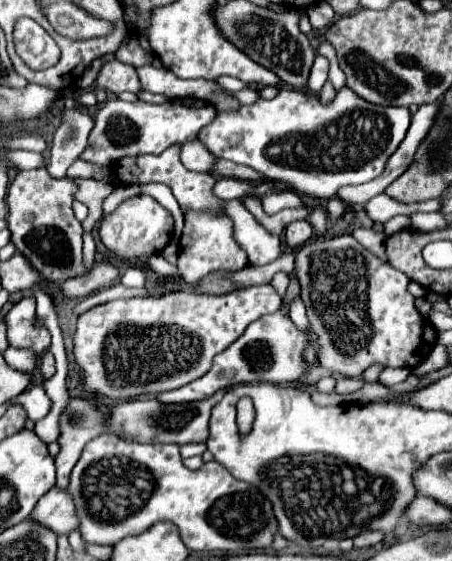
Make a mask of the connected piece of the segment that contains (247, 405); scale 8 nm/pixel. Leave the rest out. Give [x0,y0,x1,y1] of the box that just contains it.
[237,398,255,436]

